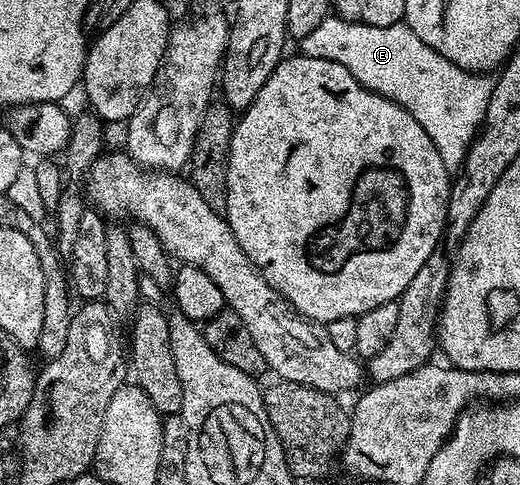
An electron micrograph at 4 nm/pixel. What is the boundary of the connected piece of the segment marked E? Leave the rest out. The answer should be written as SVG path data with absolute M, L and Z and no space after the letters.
M330 16L322 20L310 36L299 39L298 50L311 58L342 64L342 68L346 68L358 84L406 108L406 112L410 112L410 116L426 128L426 136L434 140L434 148L438 156L442 156L442 164L446 164L450 172L459 171L470 144L484 124L493 79L480 72L458 68L446 60L446 56L434 52L434 48L422 44L418 36L402 30L400 34L400 30L399 25L367 26Z

